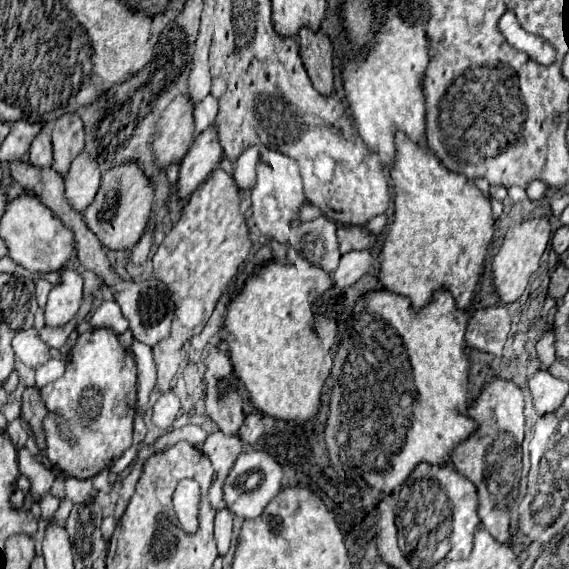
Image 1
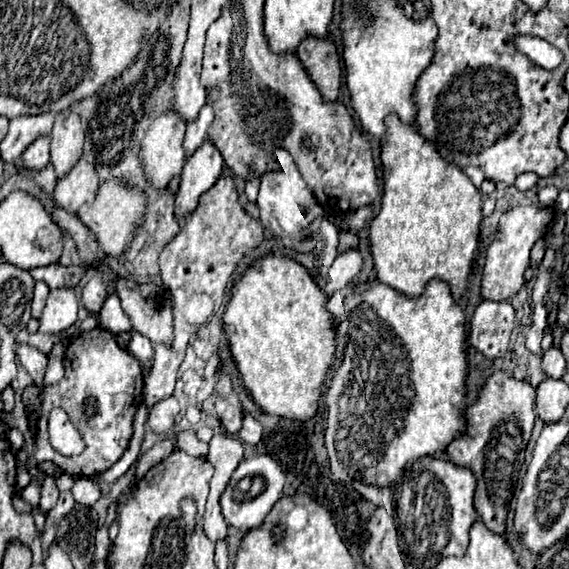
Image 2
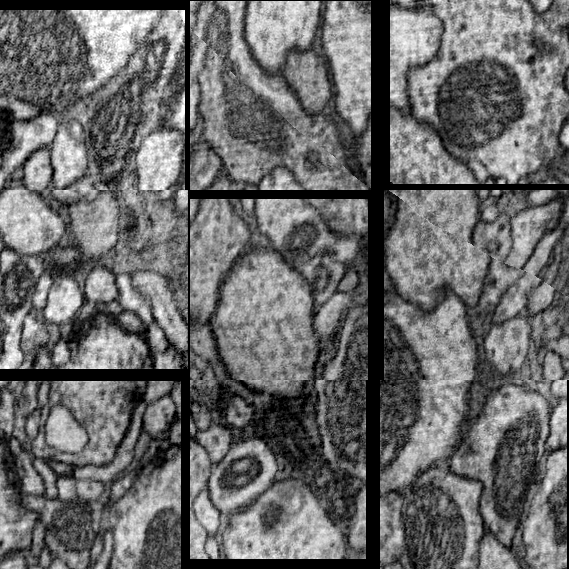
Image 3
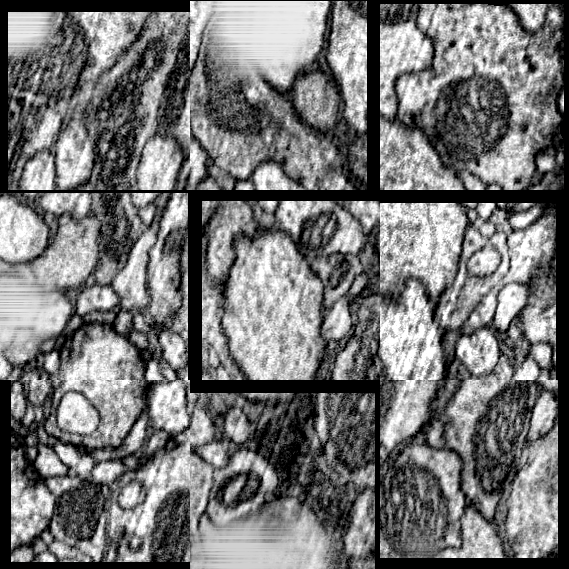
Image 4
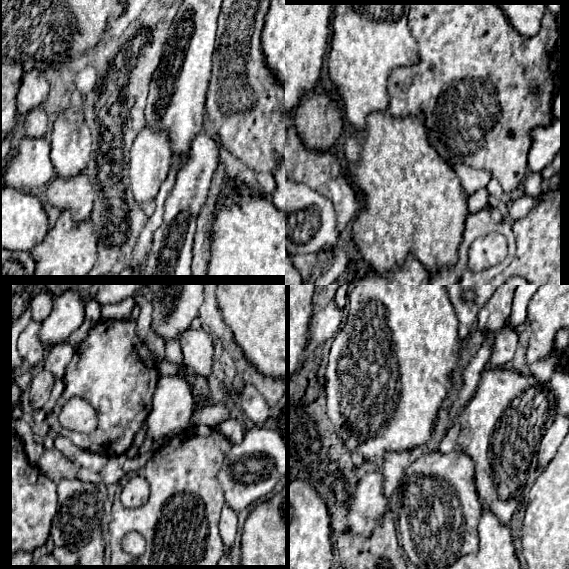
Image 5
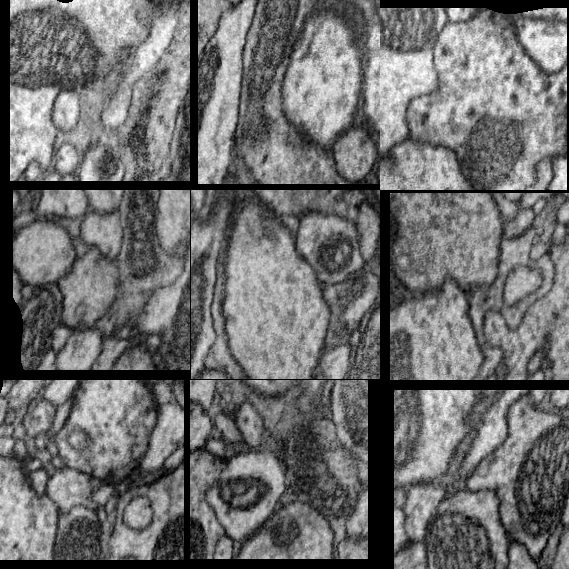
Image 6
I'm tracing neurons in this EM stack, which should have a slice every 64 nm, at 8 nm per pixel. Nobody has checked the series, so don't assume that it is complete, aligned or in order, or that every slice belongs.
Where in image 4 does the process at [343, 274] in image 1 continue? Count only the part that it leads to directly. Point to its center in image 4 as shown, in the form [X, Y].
[335, 328]

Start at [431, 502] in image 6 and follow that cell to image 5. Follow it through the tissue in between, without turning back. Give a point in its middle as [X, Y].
[395, 465]

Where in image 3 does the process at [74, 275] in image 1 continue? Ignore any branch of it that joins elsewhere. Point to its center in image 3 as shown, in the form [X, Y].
[64, 299]

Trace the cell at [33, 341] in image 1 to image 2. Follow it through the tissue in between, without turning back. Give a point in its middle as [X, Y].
[36, 363]

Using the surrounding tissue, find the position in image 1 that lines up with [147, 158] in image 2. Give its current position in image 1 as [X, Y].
[147, 157]

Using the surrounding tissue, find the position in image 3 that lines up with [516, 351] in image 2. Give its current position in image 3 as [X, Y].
[534, 370]

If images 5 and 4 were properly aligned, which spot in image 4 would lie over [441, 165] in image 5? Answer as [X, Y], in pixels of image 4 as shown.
[444, 165]

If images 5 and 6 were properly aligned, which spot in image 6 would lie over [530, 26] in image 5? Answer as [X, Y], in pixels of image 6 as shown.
[557, 62]

